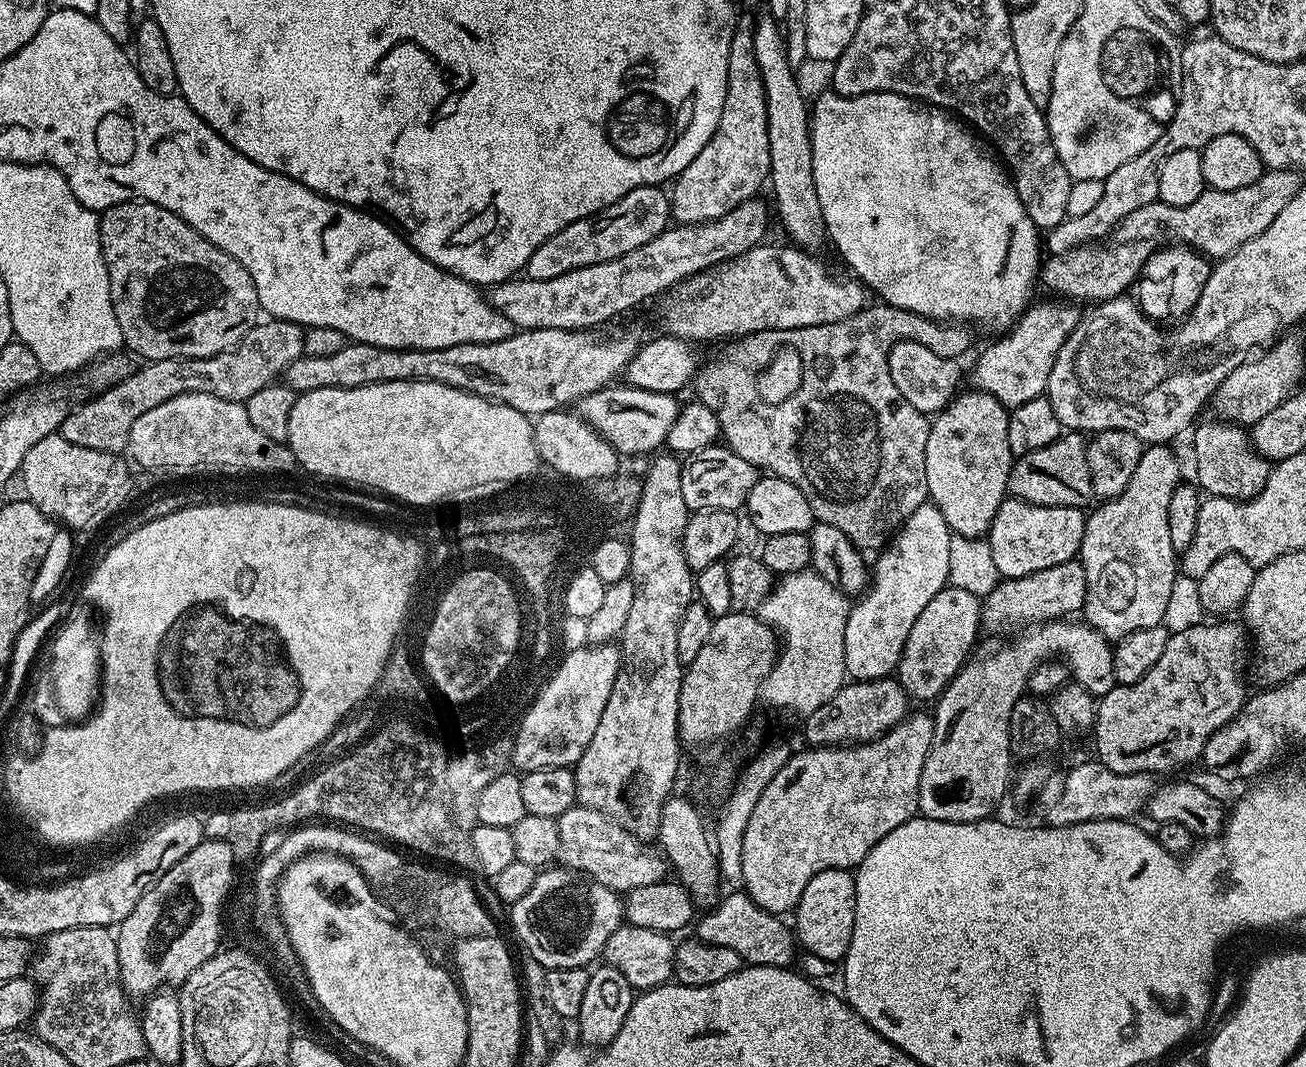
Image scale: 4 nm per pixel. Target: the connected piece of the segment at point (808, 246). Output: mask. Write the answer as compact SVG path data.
M769 14L755 17L752 26L754 58L762 78L766 94L766 126L770 146L770 188L776 199L774 212L780 215L780 224L801 250L816 250L826 244L822 202L818 202L818 190L814 186L812 169L812 133L810 131L810 104L804 101L804 92L796 81L797 69L787 61L785 33L781 25Z

